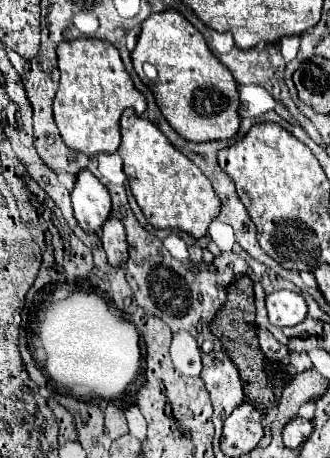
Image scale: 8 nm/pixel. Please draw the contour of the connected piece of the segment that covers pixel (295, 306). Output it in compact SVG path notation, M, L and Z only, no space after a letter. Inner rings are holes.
M279 290L267 296L267 314L269 314L269 322L279 328L295 326L305 320L307 304L305 298L297 292Z

